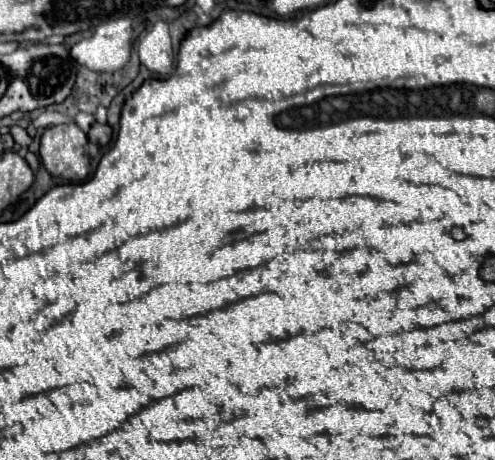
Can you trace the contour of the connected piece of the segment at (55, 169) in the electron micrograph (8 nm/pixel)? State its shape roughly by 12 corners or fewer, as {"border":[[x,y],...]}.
{"border":[[76,123],[48,127],[40,159],[50,175],[84,181],[86,133]]}

